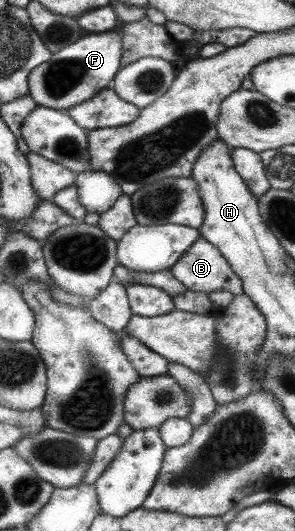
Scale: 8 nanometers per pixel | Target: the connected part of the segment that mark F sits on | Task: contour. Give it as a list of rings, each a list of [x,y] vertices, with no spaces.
[[[116,29],[102,34],[86,33],[75,43],[56,51],[44,63],[28,74],[28,96],[38,106],[52,109],[70,109],[76,103],[90,99],[110,86],[114,74],[121,68],[121,44]]]

